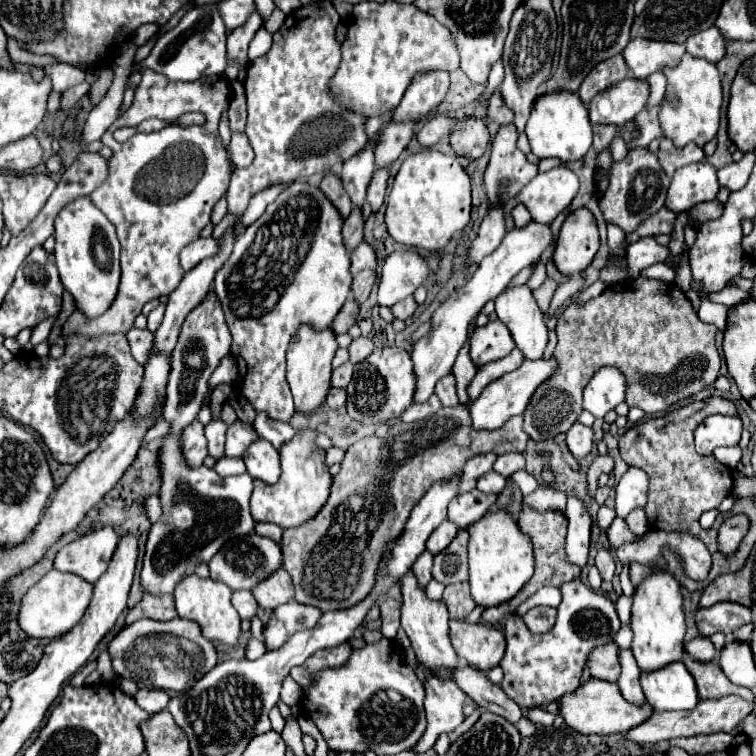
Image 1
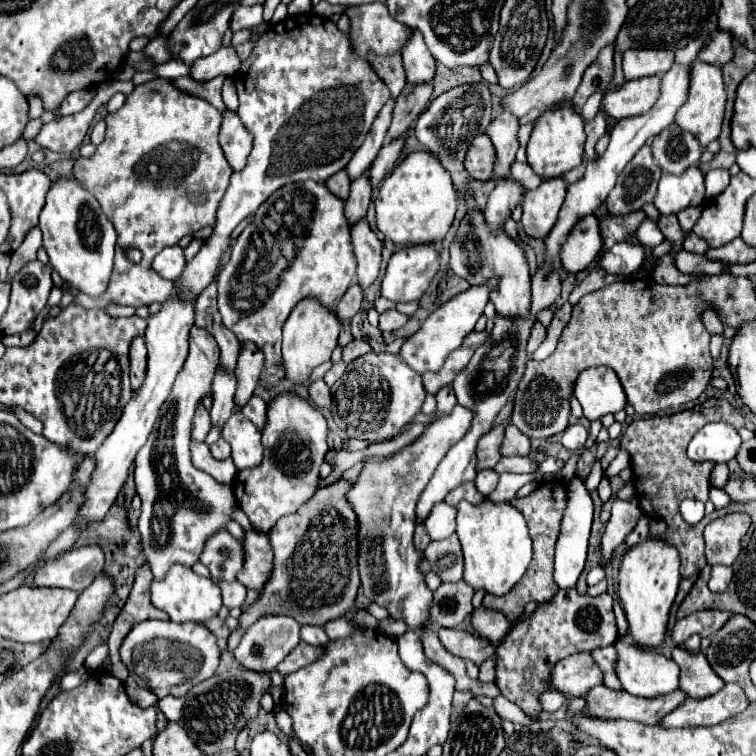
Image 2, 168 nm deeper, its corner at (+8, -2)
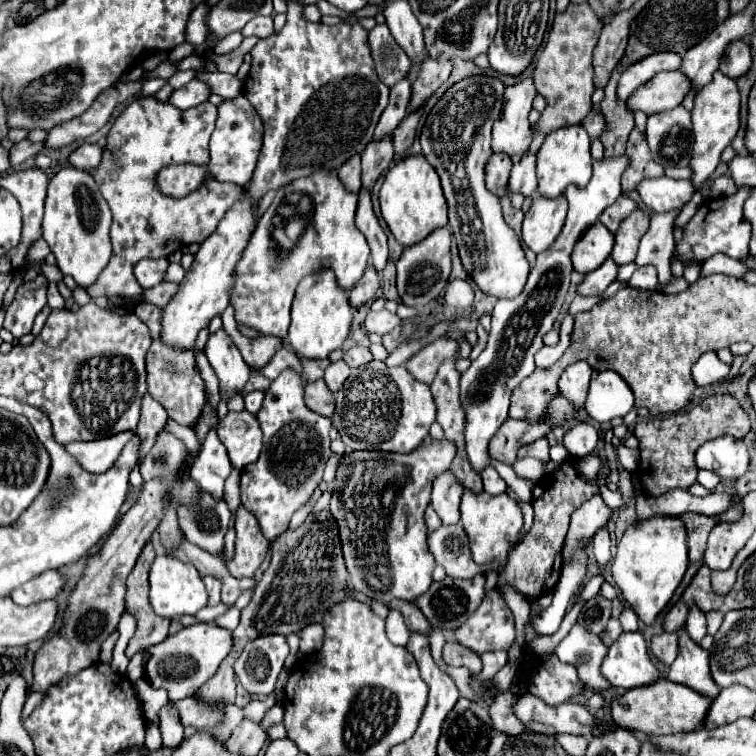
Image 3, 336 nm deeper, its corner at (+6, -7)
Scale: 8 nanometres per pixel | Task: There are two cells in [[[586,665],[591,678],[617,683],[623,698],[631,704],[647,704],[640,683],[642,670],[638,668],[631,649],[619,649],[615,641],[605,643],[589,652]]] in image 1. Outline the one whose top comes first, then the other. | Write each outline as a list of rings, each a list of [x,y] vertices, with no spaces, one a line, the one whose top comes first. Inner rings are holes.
[[[614,642],[593,648],[587,656],[586,665],[591,678],[617,683],[621,673],[619,646]]]
[[[631,649],[619,650],[619,664],[621,673],[617,682],[619,691],[625,700],[636,706],[646,705],[647,700],[641,689],[640,674],[642,670],[638,668],[637,661],[634,660]]]

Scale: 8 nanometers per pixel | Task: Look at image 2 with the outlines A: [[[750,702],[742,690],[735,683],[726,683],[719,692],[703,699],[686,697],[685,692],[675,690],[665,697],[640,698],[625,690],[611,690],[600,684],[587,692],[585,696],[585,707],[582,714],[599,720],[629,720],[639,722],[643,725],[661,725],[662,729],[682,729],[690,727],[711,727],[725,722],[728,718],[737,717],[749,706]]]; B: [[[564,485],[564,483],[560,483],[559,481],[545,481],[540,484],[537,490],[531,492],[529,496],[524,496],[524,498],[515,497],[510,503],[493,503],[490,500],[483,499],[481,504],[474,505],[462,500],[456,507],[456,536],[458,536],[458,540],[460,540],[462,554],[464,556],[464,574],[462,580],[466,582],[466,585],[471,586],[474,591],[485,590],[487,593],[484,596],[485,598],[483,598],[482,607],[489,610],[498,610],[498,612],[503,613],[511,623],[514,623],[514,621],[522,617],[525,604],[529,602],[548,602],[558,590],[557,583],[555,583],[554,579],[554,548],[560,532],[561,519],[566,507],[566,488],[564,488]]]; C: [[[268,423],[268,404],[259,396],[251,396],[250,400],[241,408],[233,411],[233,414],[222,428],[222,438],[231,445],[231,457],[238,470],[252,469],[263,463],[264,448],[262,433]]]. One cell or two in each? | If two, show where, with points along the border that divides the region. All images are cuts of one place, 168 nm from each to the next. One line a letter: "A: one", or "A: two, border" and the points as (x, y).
A: two, border (686, 697), (670, 710), (658, 722), (659, 724)
B: two, border (510, 502), (526, 523), (531, 538), (531, 561), (520, 580), (502, 596), (486, 594)
C: two, border (239, 408), (242, 414), (262, 432)

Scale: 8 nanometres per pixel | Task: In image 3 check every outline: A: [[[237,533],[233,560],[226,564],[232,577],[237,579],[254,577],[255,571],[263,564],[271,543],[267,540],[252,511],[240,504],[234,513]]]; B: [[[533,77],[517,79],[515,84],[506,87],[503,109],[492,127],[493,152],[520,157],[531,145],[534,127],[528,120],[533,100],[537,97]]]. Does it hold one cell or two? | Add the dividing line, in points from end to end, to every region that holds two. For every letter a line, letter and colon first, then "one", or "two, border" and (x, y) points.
A: one
B: one

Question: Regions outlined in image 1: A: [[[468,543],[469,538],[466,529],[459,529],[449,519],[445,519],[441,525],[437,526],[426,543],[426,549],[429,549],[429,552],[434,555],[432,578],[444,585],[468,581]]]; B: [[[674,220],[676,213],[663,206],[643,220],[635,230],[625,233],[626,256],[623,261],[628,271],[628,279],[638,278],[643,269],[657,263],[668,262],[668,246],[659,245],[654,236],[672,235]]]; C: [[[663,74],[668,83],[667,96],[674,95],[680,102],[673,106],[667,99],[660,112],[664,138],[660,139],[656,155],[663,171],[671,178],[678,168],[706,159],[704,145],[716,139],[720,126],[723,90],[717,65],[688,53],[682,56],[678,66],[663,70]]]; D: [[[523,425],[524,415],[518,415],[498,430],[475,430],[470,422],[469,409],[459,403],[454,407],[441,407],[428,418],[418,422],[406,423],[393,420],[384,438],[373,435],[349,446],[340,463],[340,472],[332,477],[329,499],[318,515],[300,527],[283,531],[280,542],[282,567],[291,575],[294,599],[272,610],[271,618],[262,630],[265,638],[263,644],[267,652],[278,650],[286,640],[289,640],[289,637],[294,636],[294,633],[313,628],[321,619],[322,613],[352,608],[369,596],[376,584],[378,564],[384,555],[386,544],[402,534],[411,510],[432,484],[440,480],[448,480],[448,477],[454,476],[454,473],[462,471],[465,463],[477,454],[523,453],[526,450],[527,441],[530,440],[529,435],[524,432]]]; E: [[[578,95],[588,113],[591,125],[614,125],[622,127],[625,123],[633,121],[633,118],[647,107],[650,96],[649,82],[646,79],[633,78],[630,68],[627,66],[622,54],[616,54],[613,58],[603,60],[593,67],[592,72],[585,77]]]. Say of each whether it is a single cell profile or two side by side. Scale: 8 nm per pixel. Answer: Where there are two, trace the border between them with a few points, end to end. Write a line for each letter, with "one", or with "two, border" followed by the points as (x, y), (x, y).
A: two, border (459, 529), (452, 540), (434, 555)
B: two, border (653, 237), (641, 237), (626, 245)
C: two, border (664, 137), (667, 136), (678, 145), (696, 142), (703, 146)
D: two, border (294, 598), (298, 603), (316, 607), (321, 613)
E: two, border (630, 76), (599, 91), (587, 104), (588, 106)

